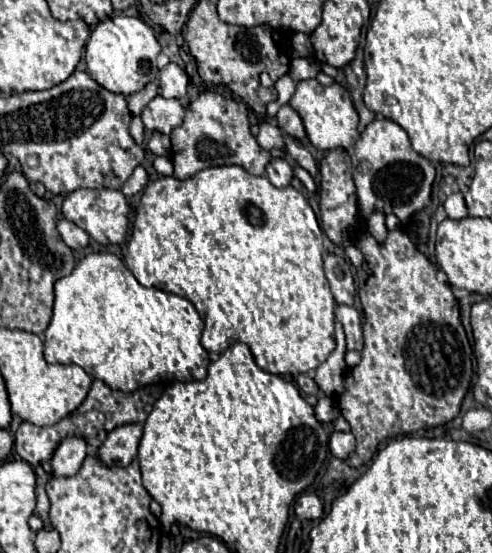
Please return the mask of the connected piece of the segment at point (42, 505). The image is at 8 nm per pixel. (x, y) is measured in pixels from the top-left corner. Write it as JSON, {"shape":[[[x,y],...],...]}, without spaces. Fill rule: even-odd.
{"shape":[[[37,486],[37,508],[35,508],[35,514],[39,514],[45,522],[45,528],[51,526],[49,522],[49,498],[47,498],[47,492],[45,492],[45,486]]]}

